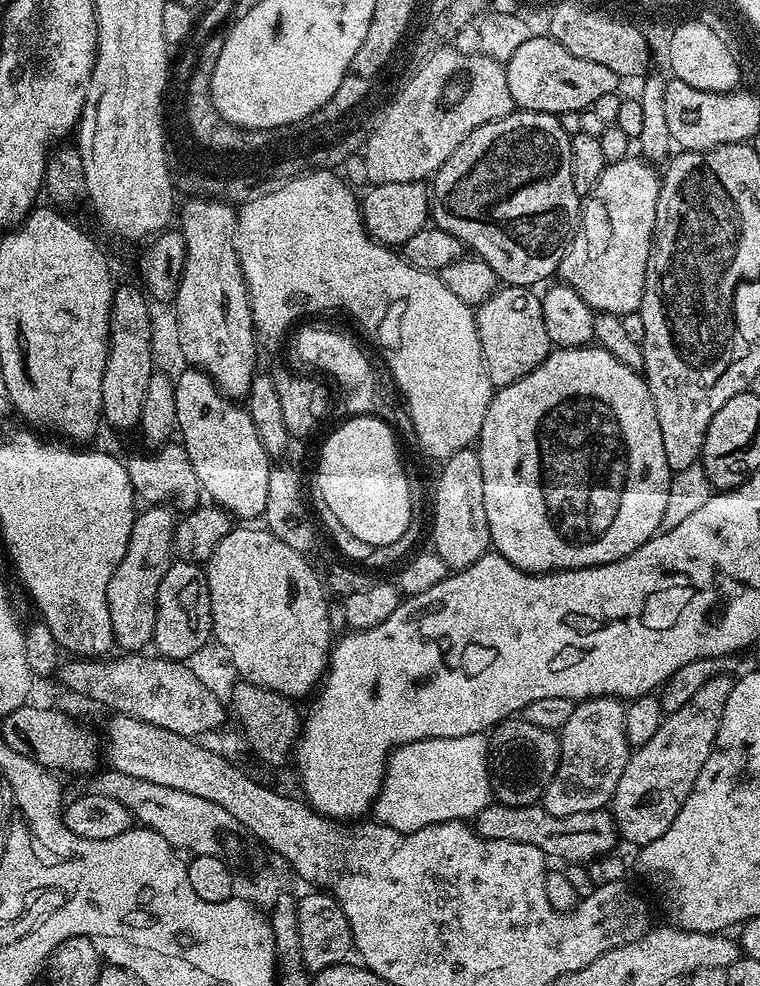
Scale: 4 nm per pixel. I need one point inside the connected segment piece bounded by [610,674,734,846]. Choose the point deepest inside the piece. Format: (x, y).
(659, 776)

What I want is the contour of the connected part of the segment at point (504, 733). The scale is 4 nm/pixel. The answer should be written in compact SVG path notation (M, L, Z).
M523 718L501 720L491 729L488 741L488 775L492 778L492 794L499 803L521 808L543 801L546 786L560 765L560 738L556 732L544 730Z

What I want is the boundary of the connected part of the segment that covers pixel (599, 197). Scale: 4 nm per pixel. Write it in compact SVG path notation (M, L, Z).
M643 158L607 165L602 178L583 201L580 222L564 251L558 276L575 290L582 302L591 306L593 313L609 312L626 317L640 311L662 179L661 173L652 168L655 167Z

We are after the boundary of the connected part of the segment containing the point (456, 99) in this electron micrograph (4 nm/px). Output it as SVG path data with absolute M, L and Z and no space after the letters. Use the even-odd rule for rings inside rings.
M440 52L440 55L436 55L435 59L432 59L431 63L428 63L427 67L420 72L420 75L416 76L416 79L408 84L407 91L403 93L403 96L400 96L400 100L396 102L396 105L393 105L392 112L389 112L389 116L384 120L384 124L381 124L380 130L372 137L372 142L369 144L368 150L368 172L371 172L371 176L380 181L427 181L429 178L435 176L436 171L446 162L446 158L450 158L450 154L454 154L454 150L458 150L458 146L463 140L474 130L478 130L478 126L482 126L486 122L494 122L498 118L508 116L513 111L514 105L510 98L510 86L506 86L506 67L499 59L496 59L494 56L483 57L482 54L460 56L455 54L455 52Z

